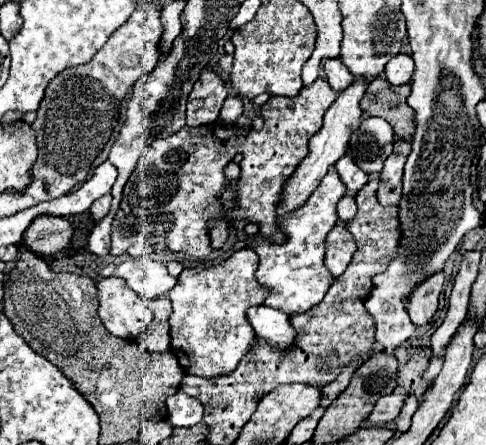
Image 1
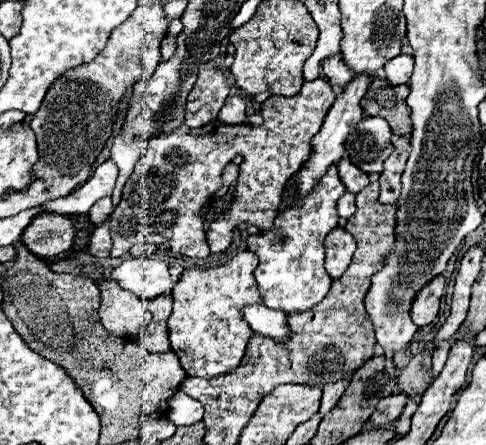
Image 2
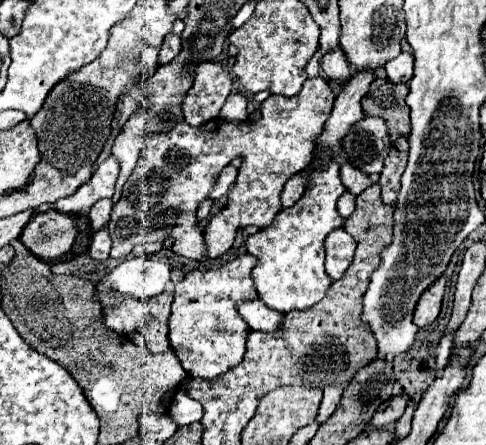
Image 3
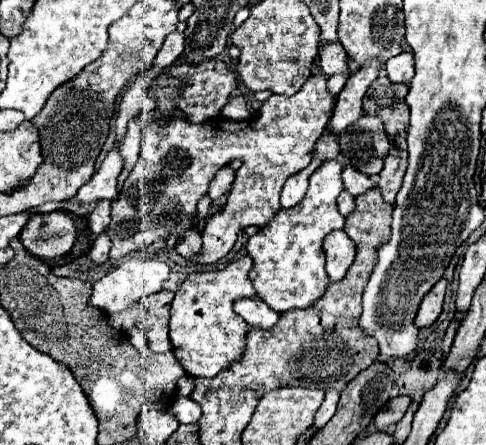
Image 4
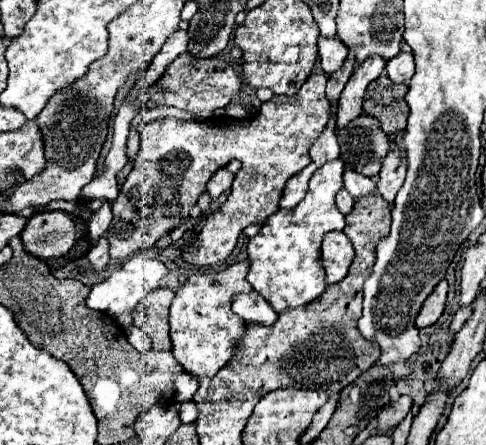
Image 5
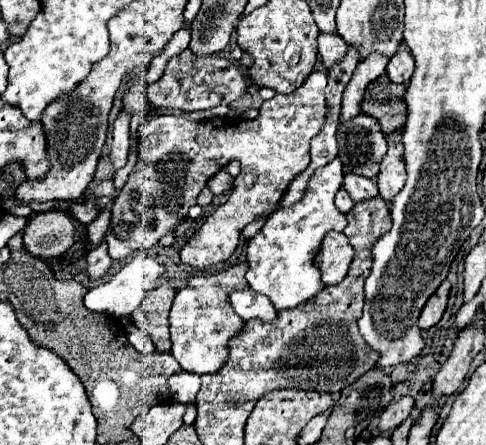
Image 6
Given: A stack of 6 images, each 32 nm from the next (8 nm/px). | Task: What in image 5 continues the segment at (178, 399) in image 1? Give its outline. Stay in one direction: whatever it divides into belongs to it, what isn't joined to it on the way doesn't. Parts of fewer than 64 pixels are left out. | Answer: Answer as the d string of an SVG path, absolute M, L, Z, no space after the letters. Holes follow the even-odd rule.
M190 400L190 402L178 402L176 406L180 408L178 416L180 416L182 422L196 422L200 410L198 410L198 406L196 406L192 400Z

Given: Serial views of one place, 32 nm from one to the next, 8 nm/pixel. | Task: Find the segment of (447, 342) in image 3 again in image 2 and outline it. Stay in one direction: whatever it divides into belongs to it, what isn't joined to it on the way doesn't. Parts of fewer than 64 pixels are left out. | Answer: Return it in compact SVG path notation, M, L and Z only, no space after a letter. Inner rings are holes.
M442 344L442 348L434 352L434 356L432 356L432 370L430 370L432 378L436 378L440 374L440 370L444 368L444 362L448 358L448 350L450 350L450 344Z

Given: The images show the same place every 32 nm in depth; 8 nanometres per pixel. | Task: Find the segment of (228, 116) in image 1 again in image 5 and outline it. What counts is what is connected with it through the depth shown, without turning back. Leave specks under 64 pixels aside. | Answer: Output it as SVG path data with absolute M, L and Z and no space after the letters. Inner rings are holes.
M230 102L226 106L226 116L234 118L234 120L240 120L240 118L248 118L248 112L246 112L246 108L240 102Z

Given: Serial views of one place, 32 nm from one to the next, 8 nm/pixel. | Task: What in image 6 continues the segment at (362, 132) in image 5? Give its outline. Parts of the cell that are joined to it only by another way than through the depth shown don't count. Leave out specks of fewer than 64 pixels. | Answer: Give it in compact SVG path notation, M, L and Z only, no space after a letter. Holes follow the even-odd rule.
M360 114L348 124L340 124L336 138L340 146L338 158L344 162L344 172L362 174L366 178L378 176L380 162L388 152L388 142L376 118Z

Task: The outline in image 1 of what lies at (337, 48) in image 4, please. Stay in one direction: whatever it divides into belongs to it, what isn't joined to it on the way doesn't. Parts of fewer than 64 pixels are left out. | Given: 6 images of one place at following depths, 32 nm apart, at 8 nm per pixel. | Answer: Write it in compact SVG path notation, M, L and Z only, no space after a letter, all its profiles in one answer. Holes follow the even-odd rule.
M340 58L324 60L324 74L334 92L344 92L354 82L354 76L348 72L348 68L344 68Z

